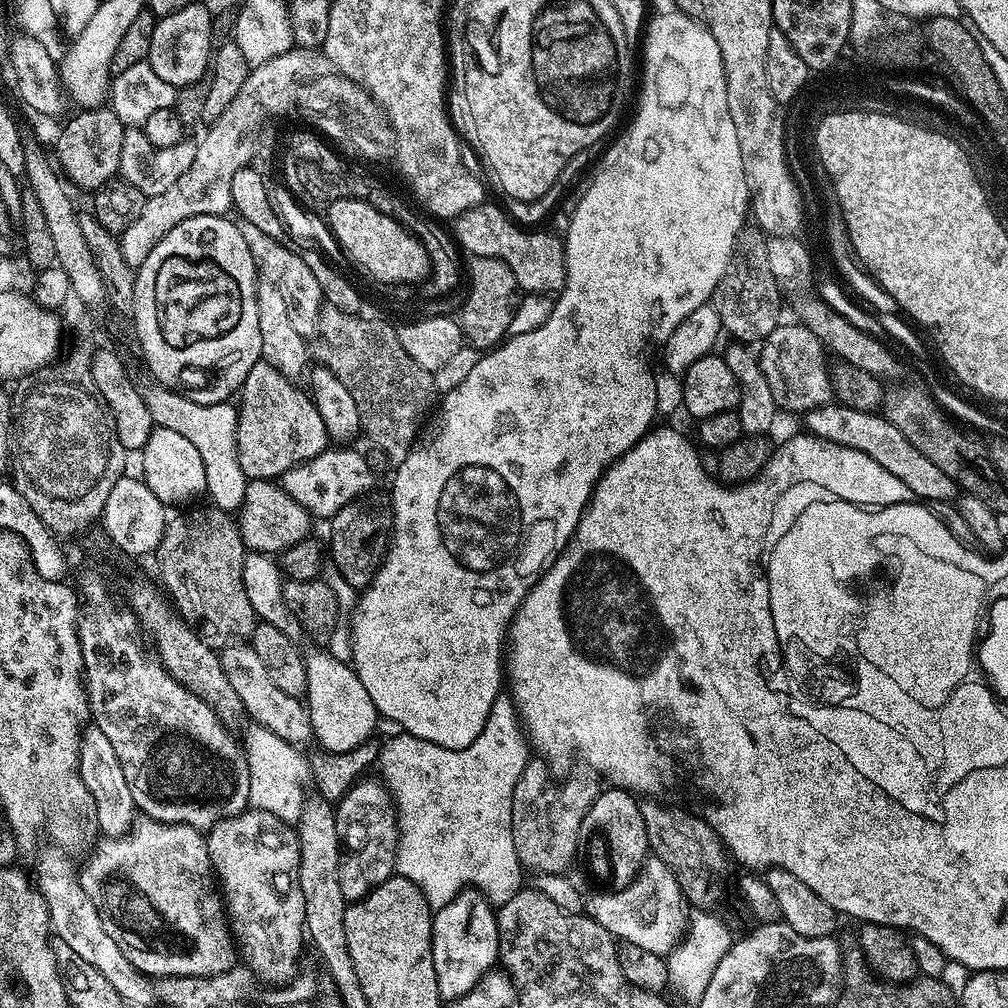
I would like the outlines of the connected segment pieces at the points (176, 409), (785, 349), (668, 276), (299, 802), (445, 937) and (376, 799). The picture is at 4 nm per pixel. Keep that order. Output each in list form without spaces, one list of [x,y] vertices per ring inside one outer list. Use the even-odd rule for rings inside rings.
[[[154,384],[150,389],[146,388],[143,391],[143,400],[157,429],[171,430],[183,436],[197,449],[204,464],[206,494],[211,498],[209,501],[224,511],[239,511],[244,505],[249,480],[241,468],[241,463],[238,462],[237,407],[229,401],[210,404],[191,402],[182,392],[161,384]]]
[[[781,322],[777,324],[774,331],[759,345],[758,359],[762,366],[762,374],[766,374],[766,383],[770,386],[770,394],[774,394],[777,409],[784,411],[785,408],[788,412],[807,414],[813,408],[823,408],[825,404],[833,403],[832,375],[834,372],[830,364],[828,368],[829,353],[822,341],[803,323],[787,324],[787,322]]]
[[[675,10],[664,12],[661,16],[654,17],[653,20],[652,18],[653,16],[647,21],[646,35],[642,40],[642,47],[644,46],[644,89],[640,92],[640,109],[637,110],[632,125],[609,146],[608,153],[604,156],[604,169],[589,182],[588,189],[581,194],[576,208],[571,209],[570,230],[563,237],[564,261],[568,267],[568,276],[564,279],[564,289],[555,297],[550,311],[544,316],[545,320],[537,328],[532,328],[529,332],[520,332],[517,336],[515,334],[509,335],[499,346],[485,351],[478,366],[475,366],[474,370],[471,370],[462,382],[455,382],[452,390],[443,393],[441,400],[444,401],[441,404],[439,401],[434,415],[427,421],[416,445],[410,450],[410,454],[406,454],[403,462],[395,465],[394,468],[396,477],[393,478],[392,489],[390,489],[392,497],[392,539],[388,545],[388,555],[384,557],[383,566],[371,584],[363,589],[362,595],[359,597],[359,604],[352,624],[353,658],[351,663],[356,669],[362,686],[366,686],[366,694],[370,694],[370,702],[374,702],[377,713],[383,719],[385,716],[386,719],[393,720],[400,727],[397,729],[403,730],[407,735],[417,736],[426,742],[434,742],[440,748],[465,748],[470,746],[470,742],[474,742],[474,738],[478,738],[478,734],[482,734],[482,726],[486,726],[494,702],[502,695],[500,679],[503,681],[506,676],[506,641],[509,639],[512,622],[516,619],[516,612],[519,611],[520,604],[523,603],[528,592],[531,592],[540,580],[541,572],[544,571],[549,561],[557,555],[558,549],[563,550],[567,544],[572,543],[572,535],[580,527],[584,509],[588,507],[588,501],[592,499],[592,492],[595,491],[596,484],[604,477],[604,472],[612,464],[617,463],[621,456],[627,456],[629,450],[635,448],[636,443],[642,440],[653,427],[652,419],[656,416],[656,380],[652,377],[654,358],[644,358],[644,356],[636,354],[636,350],[634,350],[636,322],[638,320],[646,322],[646,324],[656,322],[656,326],[666,322],[666,332],[668,332],[672,326],[679,326],[683,320],[690,318],[690,314],[694,314],[694,310],[698,310],[698,302],[709,303],[722,274],[726,274],[726,266],[730,262],[732,250],[736,246],[736,237],[740,235],[740,229],[745,227],[750,216],[748,183],[746,182],[746,174],[742,170],[742,150],[738,150],[738,133],[734,130],[734,121],[730,119],[730,106],[726,106],[726,70],[722,66],[722,50],[718,50],[718,42],[714,42],[710,30],[701,21],[691,20],[689,16],[684,16]]]
[[[255,722],[242,735],[244,753],[248,756],[250,770],[249,805],[257,812],[274,814],[284,824],[299,825],[306,807],[304,787],[310,784],[309,761],[303,756],[301,749],[295,744],[287,744],[274,730],[266,730],[266,726]]]
[[[471,886],[446,902],[446,906],[435,909],[432,917],[432,953],[441,1001],[465,996],[486,973],[497,967],[500,943],[496,913],[497,909],[488,903],[484,893]]]
[[[360,778],[349,789],[347,793],[335,805],[336,810],[336,825],[338,826],[338,834],[342,837],[342,855],[340,858],[340,869],[338,870],[338,886],[342,886],[342,894],[345,900],[351,902],[353,900],[361,900],[367,892],[374,890],[382,882],[386,882],[396,872],[396,851],[400,845],[400,822],[396,814],[396,803],[392,800],[392,793],[388,791],[387,784],[383,779],[375,778],[376,780],[366,780]]]

